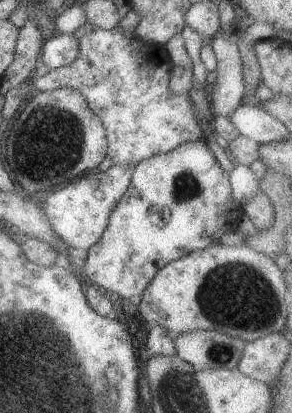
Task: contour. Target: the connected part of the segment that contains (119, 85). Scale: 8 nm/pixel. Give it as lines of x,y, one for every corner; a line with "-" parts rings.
93,28
93,31
89,31
85,37
79,37
77,43
79,43
79,53
73,63
55,68
35,78
33,85
39,92
71,87
81,97
85,97
89,109
97,115
97,119
105,129
106,157
111,159
113,164
134,168
145,157
167,153
182,143
197,141
204,137
195,119
188,94
175,95
169,91
172,62
162,45
143,44
133,33
123,35
122,31
114,28
112,30

